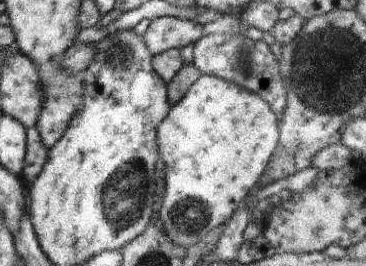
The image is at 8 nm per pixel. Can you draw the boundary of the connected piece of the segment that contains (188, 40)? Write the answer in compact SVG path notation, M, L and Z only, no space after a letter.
M163 16L151 20L144 37L144 42L152 56L158 56L170 49L178 49L195 44L202 37L203 28L192 19Z

